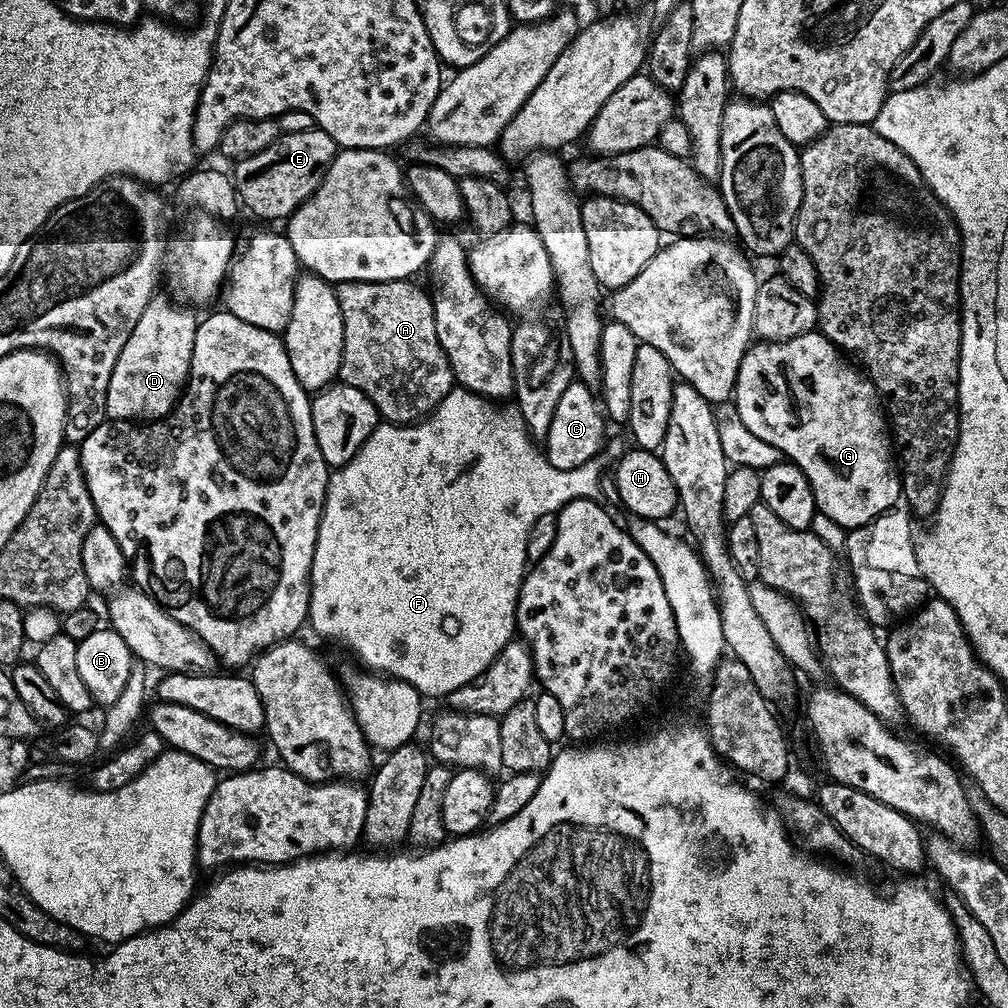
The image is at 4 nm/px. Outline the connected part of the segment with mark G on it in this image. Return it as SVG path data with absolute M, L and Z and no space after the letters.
M818 330L788 340L759 341L747 349L741 360L732 397L734 407L738 410L739 420L745 424L746 430L750 430L750 434L762 438L762 442L770 442L770 446L779 450L781 457L787 458L791 463L800 467L802 474L806 474L806 478L810 482L810 490L816 499L818 511L826 514L826 518L833 520L842 530L851 530L870 523L883 512L887 512L889 508L897 507L902 496L900 473L897 461L894 459L894 444L889 436L890 425L886 419L885 409L882 407L880 394L867 375L859 367L852 368L851 363L853 364L853 361Z

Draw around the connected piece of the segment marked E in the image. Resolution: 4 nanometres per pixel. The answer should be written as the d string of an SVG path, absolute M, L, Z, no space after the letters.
M313 126L305 132L285 132L266 150L258 150L245 160L235 161L236 172L231 173L239 203L244 204L260 220L287 221L318 190L330 162L336 157L338 146L330 134Z

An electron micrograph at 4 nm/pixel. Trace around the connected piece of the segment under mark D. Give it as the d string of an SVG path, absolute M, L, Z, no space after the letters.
M154 298L142 310L138 326L126 338L114 374L110 374L110 390L106 390L106 417L110 420L151 422L163 420L176 406L185 384L194 350L194 334L198 323L187 307L171 299Z

